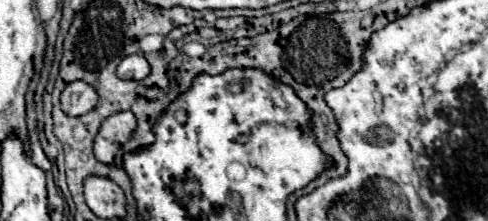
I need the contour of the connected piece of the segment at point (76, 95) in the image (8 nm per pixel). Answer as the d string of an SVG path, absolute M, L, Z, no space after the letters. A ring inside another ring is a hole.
M83 81L69 83L61 93L61 109L69 117L79 117L89 113L97 101L99 95L95 95L95 89Z

